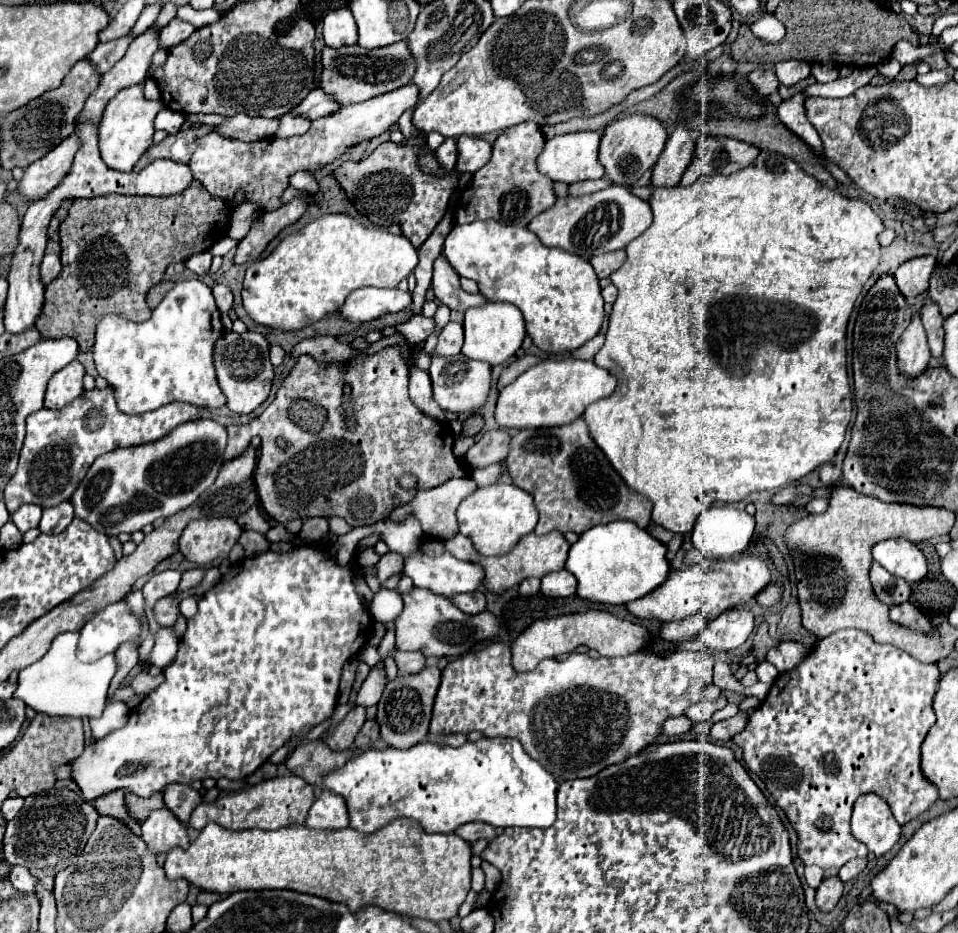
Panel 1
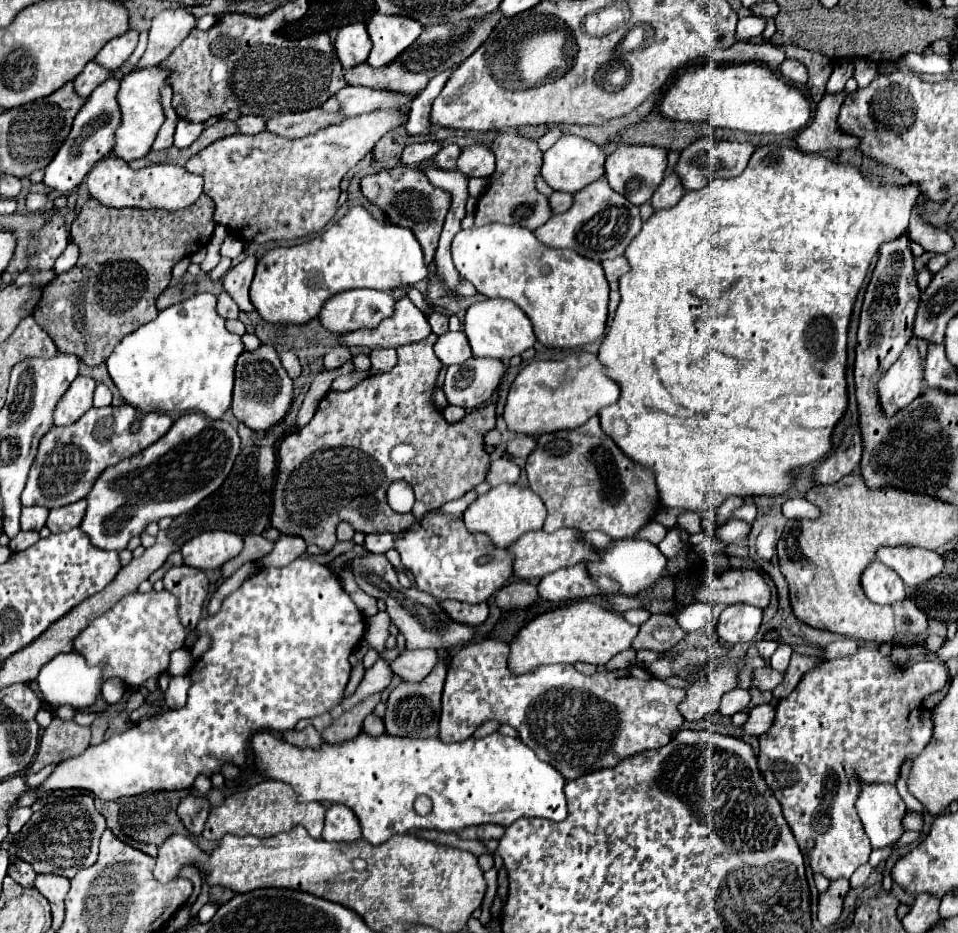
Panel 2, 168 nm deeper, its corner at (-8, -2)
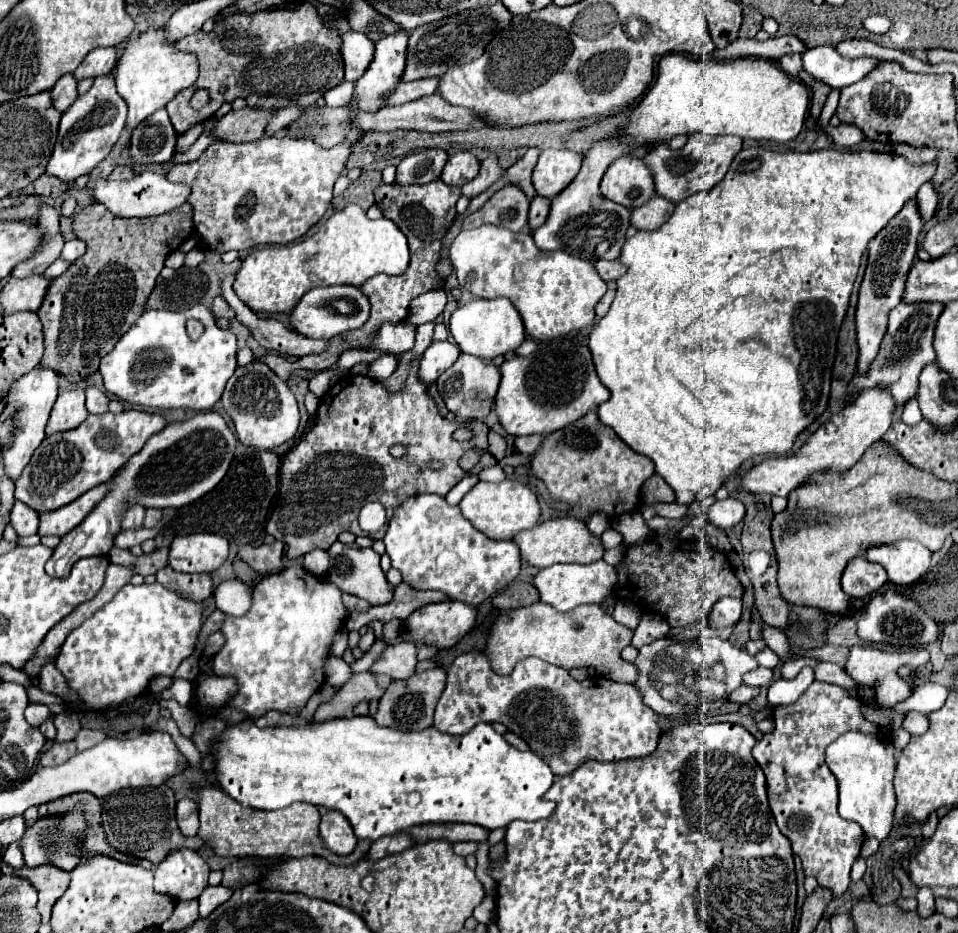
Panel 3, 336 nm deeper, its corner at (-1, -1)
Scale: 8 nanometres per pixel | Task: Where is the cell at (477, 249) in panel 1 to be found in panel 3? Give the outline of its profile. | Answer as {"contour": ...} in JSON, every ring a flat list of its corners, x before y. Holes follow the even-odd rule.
{"contour":[[484,224,474,230,462,230,450,246,450,262,458,274,460,288,472,292,478,298,508,298,520,312,526,332,534,340,554,340,568,332,590,326,596,318,594,306,608,290,606,282,598,276,596,268,590,262,570,256,566,252,538,250,532,242,530,232,510,232,492,224]]}

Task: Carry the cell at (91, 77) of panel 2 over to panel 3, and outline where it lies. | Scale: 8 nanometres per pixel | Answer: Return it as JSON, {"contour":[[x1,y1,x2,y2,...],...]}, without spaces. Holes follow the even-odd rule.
{"contour":[[66,74,62,76,56,86,50,90,50,96,52,96,52,104,56,110,60,112,66,112,66,108,72,106,72,102,78,98,78,90,76,90,78,82,72,78,72,74]]}

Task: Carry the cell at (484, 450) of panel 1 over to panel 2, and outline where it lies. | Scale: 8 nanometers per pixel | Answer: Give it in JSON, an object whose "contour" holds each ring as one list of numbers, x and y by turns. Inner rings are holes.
{"contour":[[515,437,505,443,505,453,509,457,527,457,535,449,535,437]]}

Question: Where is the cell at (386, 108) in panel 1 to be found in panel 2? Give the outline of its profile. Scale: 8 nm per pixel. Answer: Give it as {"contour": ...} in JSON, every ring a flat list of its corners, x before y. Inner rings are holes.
{"contour":[[389,107,389,109,383,109,383,111,371,111,371,113,363,113,363,115,357,115,357,117,347,117,343,123,337,123,337,125,331,125,331,127,323,127,323,131,315,133,315,135,307,135,307,137,301,137,301,139,285,139,285,137,277,137,273,133,257,133,257,135,231,135,231,137,223,137,215,143,211,143,209,147,205,147,203,151,199,151,197,155,193,155,189,161,187,161,187,171,191,173,197,173,205,179,205,193,215,201,215,221,219,225,225,225,229,227,231,235,247,241,247,243,265,243,265,241,289,241,289,239,295,239,295,237,305,237,309,233,317,233,319,229,323,229,327,225,327,221,335,215,337,207,337,199,339,199,339,183,341,179,345,177,345,173,355,167,373,147,375,143,389,131,401,127,403,123,407,121,407,111,401,109,401,107]]}

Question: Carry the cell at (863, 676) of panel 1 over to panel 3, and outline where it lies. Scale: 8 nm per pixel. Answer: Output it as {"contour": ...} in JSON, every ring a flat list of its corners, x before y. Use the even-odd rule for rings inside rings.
{"contour":[[814,682,808,686,808,690,800,696,800,700,796,704,774,708,774,730,764,734,764,738,752,750,756,762,764,770,770,810,774,814,774,820,776,820,780,832,792,842,792,852,802,860,804,874,814,876,818,880,818,886,832,890,834,898,842,896,848,890,848,886,852,882,850,868,852,868,854,860,858,858,860,846,864,842,864,832,858,828,858,824,840,818,838,806,836,806,836,802,838,802,836,778,824,764,824,750,828,748,828,744,832,744,840,734,844,734,848,730,876,732,880,738,888,736,888,730,870,724,862,716,860,702,850,698,842,686]]}

